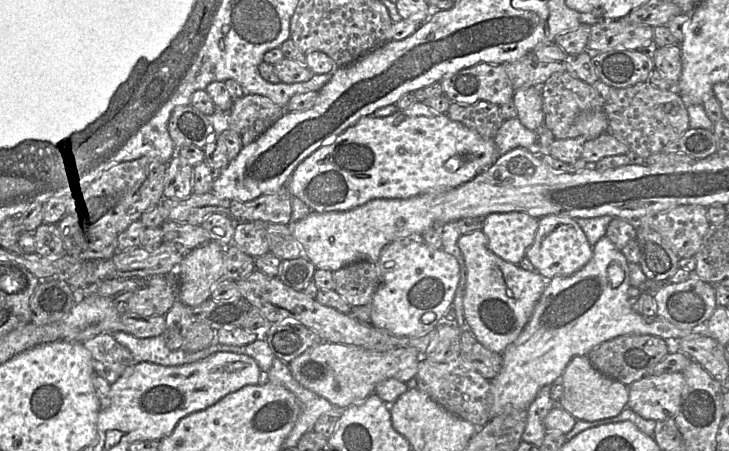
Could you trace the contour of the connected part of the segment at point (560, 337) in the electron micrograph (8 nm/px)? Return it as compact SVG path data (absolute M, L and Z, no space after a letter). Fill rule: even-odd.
M605 235L593 246L591 260L571 276L554 277L546 283L544 292L535 305L533 313L518 338L501 354L503 363L500 373L491 380L490 419L505 413L528 409L539 390L560 380L560 377L576 356L587 356L594 348L621 335L645 334L673 342L691 334L705 333L705 324L692 329L680 329L660 316L640 315L628 305L630 285L629 262Z

